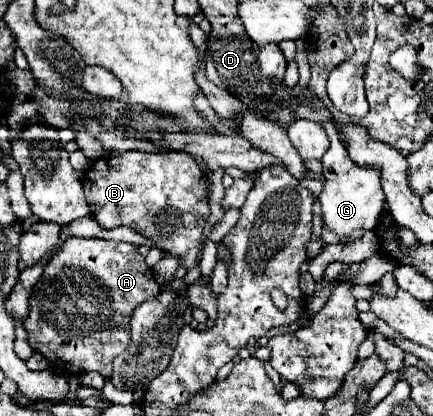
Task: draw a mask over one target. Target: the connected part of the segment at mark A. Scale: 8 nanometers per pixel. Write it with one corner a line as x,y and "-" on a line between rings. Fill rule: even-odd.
69,239
45,265
41,279
35,283
29,295
29,313
25,329
29,333
29,345
35,353
41,353
57,369
79,375
97,371
103,377
113,375
113,359
125,351
129,339
129,313
143,301
153,299
160,288
153,271
131,243
117,243
105,239
-
73,317
83,319
87,325
73,325

